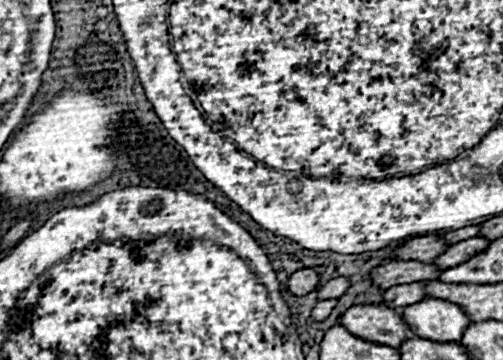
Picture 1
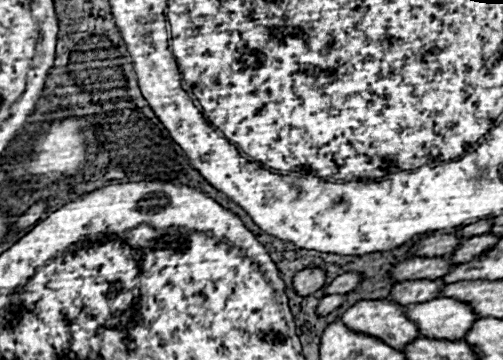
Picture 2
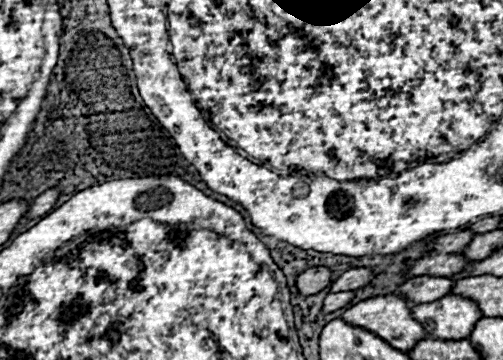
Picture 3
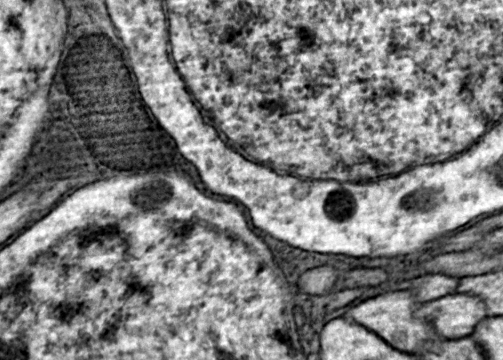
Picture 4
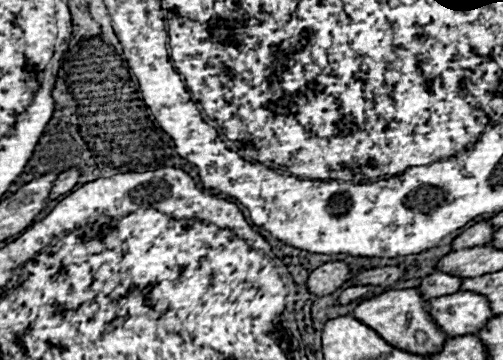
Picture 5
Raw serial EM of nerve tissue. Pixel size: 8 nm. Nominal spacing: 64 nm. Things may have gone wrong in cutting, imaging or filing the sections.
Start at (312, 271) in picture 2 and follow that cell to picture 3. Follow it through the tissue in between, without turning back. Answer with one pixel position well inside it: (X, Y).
(314, 280)

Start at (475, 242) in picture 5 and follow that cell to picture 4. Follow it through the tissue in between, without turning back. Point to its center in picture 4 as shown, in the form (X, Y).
(466, 240)

